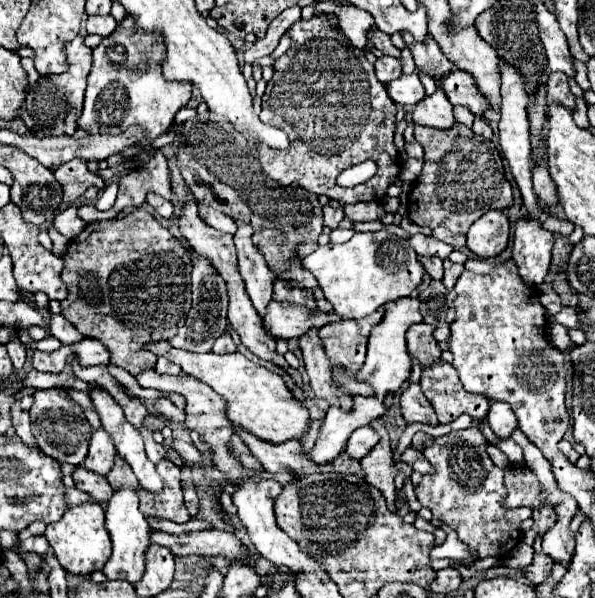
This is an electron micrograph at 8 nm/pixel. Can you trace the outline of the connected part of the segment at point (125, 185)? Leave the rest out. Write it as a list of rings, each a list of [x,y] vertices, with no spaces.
[[[157,150],[155,156],[141,168],[127,172],[119,180],[119,194],[117,202],[111,210],[99,212],[99,210],[89,210],[89,204],[83,204],[77,208],[77,216],[91,224],[91,222],[101,222],[101,220],[113,220],[123,208],[129,206],[141,206],[145,202],[145,196],[149,192],[155,192],[167,200],[173,200],[173,192],[169,186],[169,168],[165,156]]]

